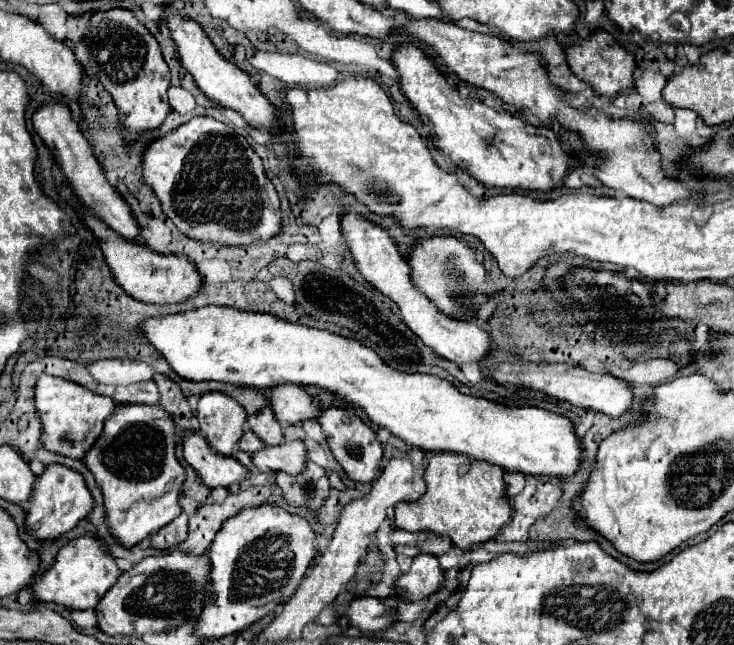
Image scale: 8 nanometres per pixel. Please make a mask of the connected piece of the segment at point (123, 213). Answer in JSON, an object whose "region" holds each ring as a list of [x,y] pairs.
{"region":[[[56,101],[56,103],[46,103],[42,107],[38,107],[32,115],[32,125],[34,131],[42,137],[42,141],[46,143],[46,147],[54,153],[56,163],[60,165],[64,177],[72,183],[72,189],[76,191],[76,195],[82,199],[82,203],[92,209],[108,227],[112,227],[116,233],[120,233],[126,239],[138,239],[140,227],[128,207],[128,203],[116,193],[116,189],[106,181],[102,167],[98,165],[94,151],[90,147],[90,143],[86,141],[86,137],[82,135],[78,123],[72,119],[70,109]]]}

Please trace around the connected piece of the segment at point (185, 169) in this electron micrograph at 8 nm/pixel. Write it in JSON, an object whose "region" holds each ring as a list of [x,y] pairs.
{"region":[[[192,117],[168,137],[154,141],[144,153],[144,181],[154,189],[162,211],[190,239],[220,245],[248,245],[268,241],[280,231],[280,201],[272,181],[262,169],[262,159],[248,145],[246,137],[212,117]]]}

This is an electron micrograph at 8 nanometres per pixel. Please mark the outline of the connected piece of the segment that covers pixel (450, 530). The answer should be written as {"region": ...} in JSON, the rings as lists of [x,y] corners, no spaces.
{"region":[[[436,453],[430,457],[428,467],[426,467],[428,491],[416,503],[394,507],[394,527],[404,529],[404,531],[422,531],[422,533],[446,535],[460,549],[470,549],[474,545],[486,543],[486,541],[496,537],[500,527],[510,517],[510,505],[504,497],[502,475],[504,475],[504,471],[498,465],[492,465],[486,461],[474,461],[474,459],[468,459],[466,455],[458,455],[458,453]]]}

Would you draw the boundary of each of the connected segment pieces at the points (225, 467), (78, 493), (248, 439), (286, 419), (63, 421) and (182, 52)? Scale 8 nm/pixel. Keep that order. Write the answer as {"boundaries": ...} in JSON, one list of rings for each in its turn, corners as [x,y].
{"boundaries":[[[[188,431],[182,437],[184,459],[196,469],[202,483],[210,489],[228,487],[246,477],[246,467],[242,467],[234,457],[220,457],[208,449],[208,443],[200,433]]],[[[50,465],[44,469],[40,477],[36,477],[24,525],[34,539],[40,539],[40,541],[58,539],[60,535],[74,529],[78,521],[90,513],[90,509],[92,509],[92,495],[84,485],[82,475],[62,465]]],[[[246,429],[244,435],[242,435],[242,439],[240,439],[240,443],[238,443],[238,447],[240,447],[242,451],[246,451],[246,453],[256,453],[258,449],[264,447],[264,443],[262,443],[250,429]]],[[[280,383],[270,389],[270,405],[274,417],[280,423],[298,425],[306,419],[314,419],[318,413],[318,403],[312,401],[312,395],[292,383]]],[[[40,375],[34,385],[34,405],[42,423],[42,445],[50,453],[82,459],[90,445],[100,435],[104,421],[116,409],[116,403],[104,395],[96,395],[82,385],[76,385],[62,377]]],[[[170,15],[168,27],[172,29],[172,39],[174,39],[176,47],[178,47],[178,55],[180,55],[180,61],[182,61],[184,69],[194,77],[194,81],[202,89],[202,93],[206,97],[210,97],[214,103],[220,103],[226,109],[234,109],[234,111],[242,113],[242,117],[246,119],[248,125],[258,127],[258,129],[262,129],[266,133],[272,133],[272,129],[276,127],[274,107],[260,93],[260,89],[252,83],[248,73],[238,69],[226,57],[222,57],[196,21],[184,19],[180,15]]]]}

